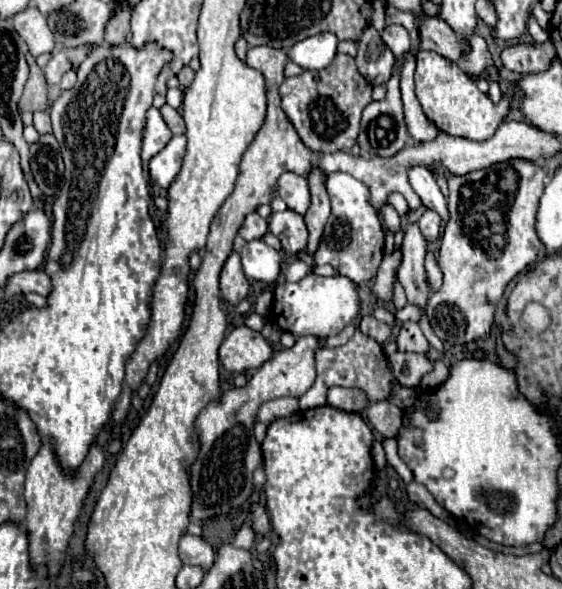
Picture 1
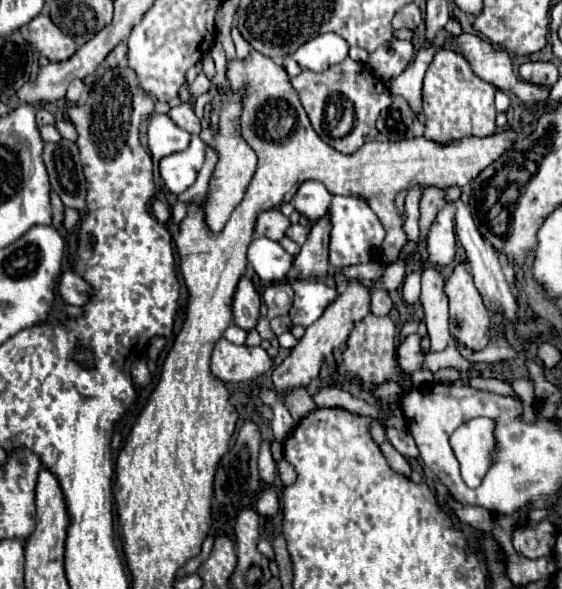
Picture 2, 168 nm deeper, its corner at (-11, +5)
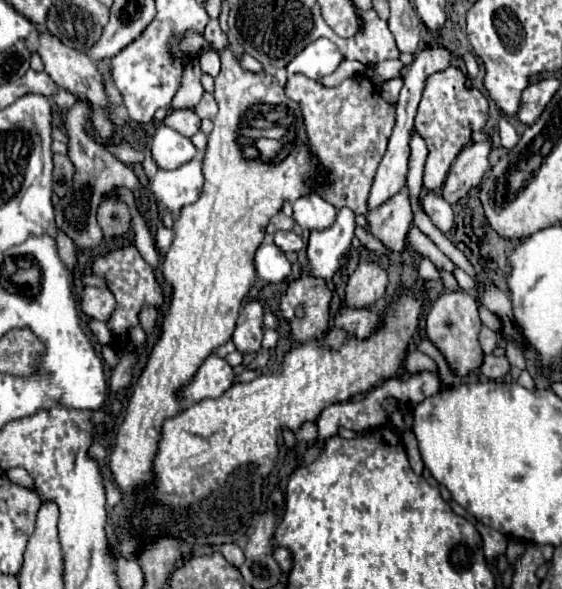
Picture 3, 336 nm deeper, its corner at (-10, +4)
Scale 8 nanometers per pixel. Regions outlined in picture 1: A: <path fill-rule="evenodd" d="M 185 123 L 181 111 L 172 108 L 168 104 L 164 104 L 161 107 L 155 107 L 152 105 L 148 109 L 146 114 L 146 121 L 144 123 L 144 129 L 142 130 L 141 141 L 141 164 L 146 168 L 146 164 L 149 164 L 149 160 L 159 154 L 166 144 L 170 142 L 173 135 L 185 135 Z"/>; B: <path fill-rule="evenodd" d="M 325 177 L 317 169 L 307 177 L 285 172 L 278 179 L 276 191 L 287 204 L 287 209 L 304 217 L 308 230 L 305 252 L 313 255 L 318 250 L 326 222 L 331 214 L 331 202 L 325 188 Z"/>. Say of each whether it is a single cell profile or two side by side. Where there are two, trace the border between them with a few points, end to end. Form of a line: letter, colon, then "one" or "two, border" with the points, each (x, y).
A: two, border (159, 107), (159, 113), (172, 135)
B: two, border (307, 177), (310, 202), (303, 216)

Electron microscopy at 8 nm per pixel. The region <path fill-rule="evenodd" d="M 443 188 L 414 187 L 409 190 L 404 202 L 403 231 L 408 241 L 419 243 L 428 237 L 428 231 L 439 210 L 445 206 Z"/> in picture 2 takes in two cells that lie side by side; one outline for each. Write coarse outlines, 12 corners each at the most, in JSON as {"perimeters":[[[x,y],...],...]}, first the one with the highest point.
{"perimeters":[[[424,188],[409,190],[404,202],[403,231],[420,242],[419,201]],[[424,188],[419,201],[420,240],[425,241],[439,210],[443,188]]]}

